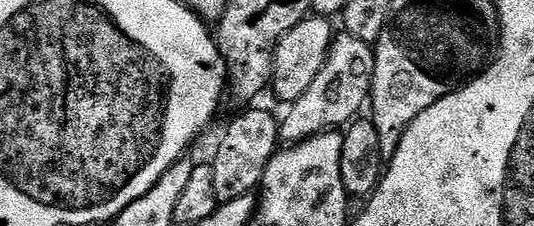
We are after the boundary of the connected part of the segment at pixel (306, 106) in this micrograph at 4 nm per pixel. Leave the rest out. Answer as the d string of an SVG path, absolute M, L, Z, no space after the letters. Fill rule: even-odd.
M345 30L339 31L330 44L330 52L326 55L320 74L316 74L316 79L312 81L312 86L308 86L308 90L304 90L304 94L300 94L300 98L296 98L296 102L285 109L286 117L284 115L281 117L278 130L279 141L286 146L299 144L321 132L338 130L349 125L361 113L358 111L361 108L363 111L367 107L373 73L374 49L372 45L368 42L360 42L360 38L354 38Z

